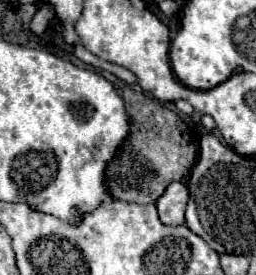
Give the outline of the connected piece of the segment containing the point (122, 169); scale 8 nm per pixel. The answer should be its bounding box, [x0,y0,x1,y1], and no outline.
[105,85,197,203]

